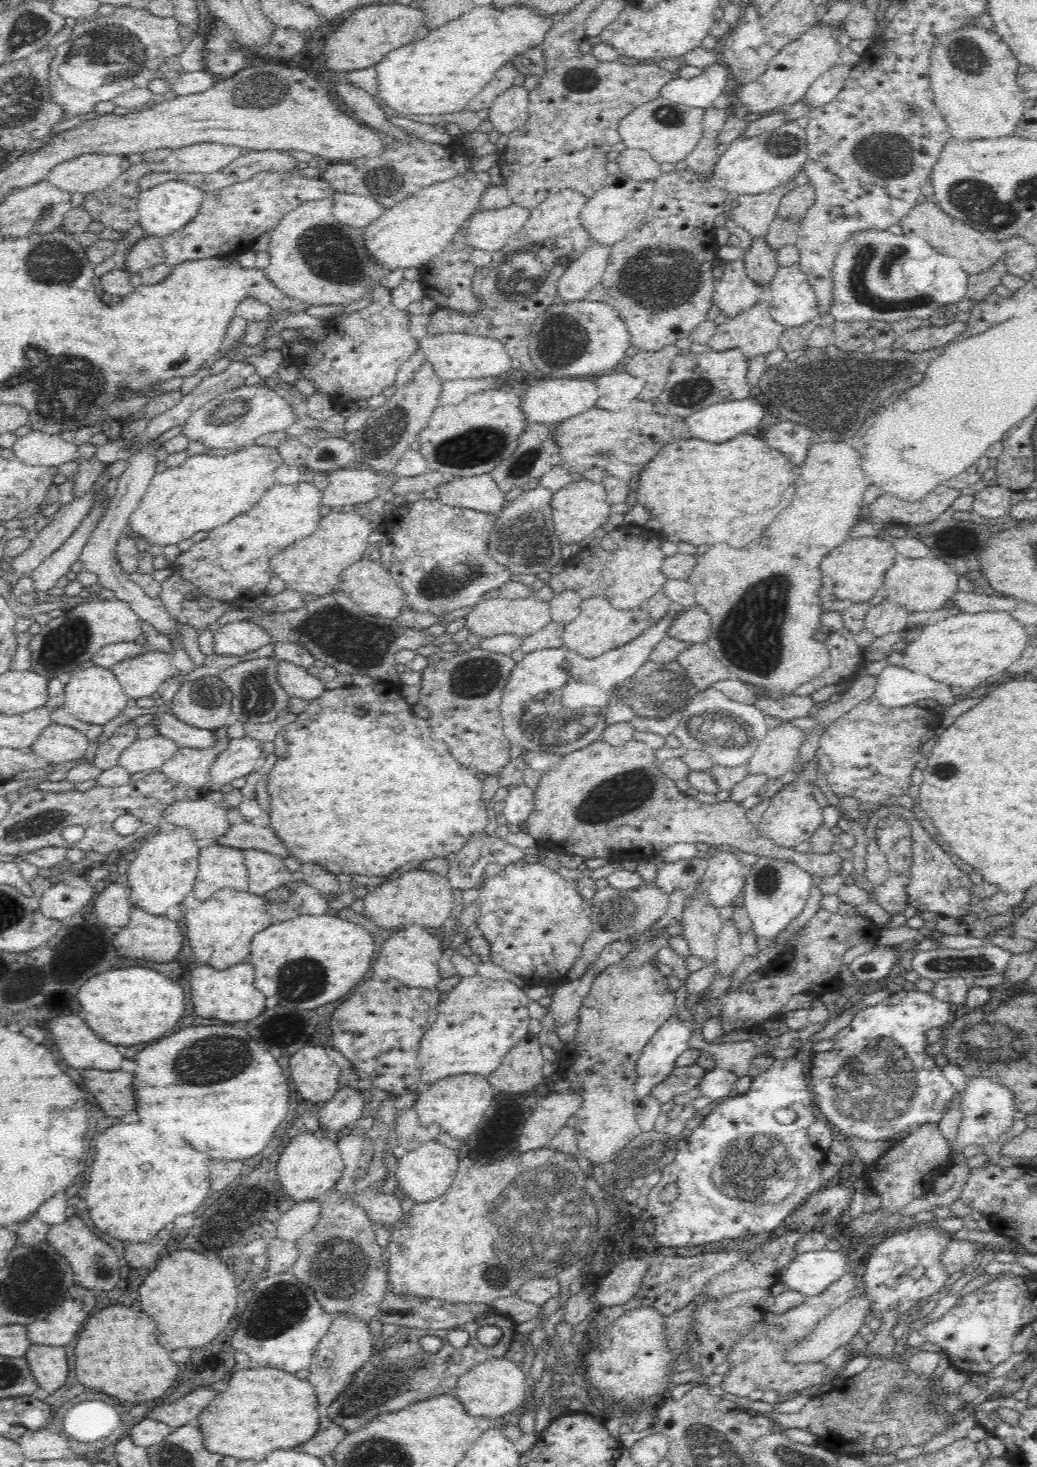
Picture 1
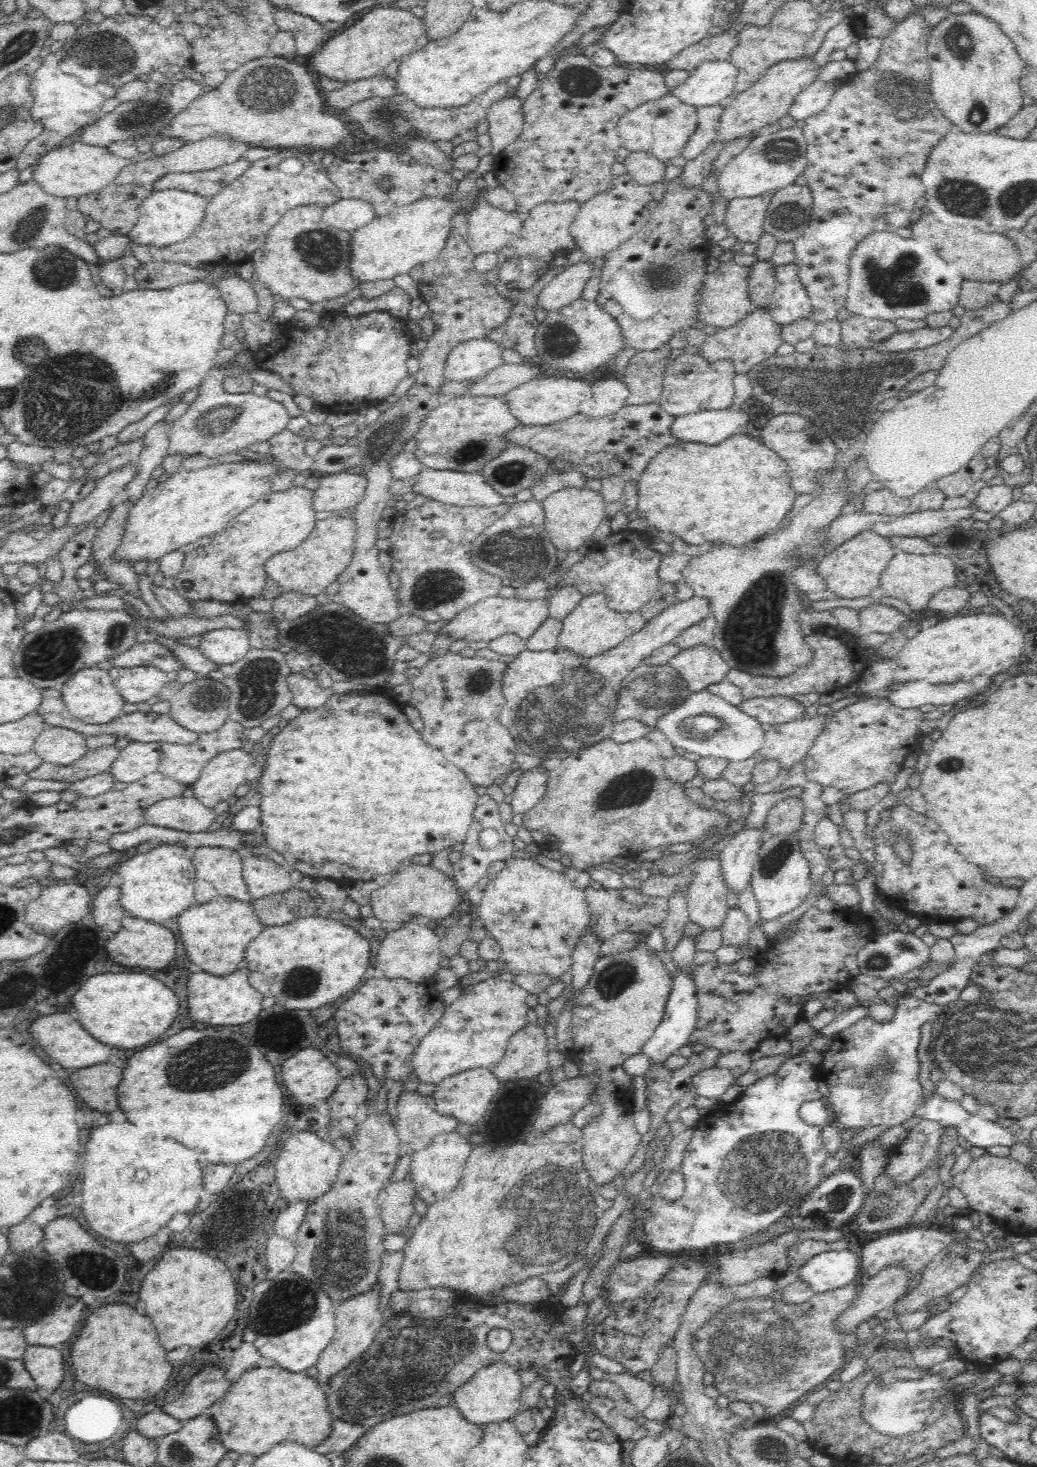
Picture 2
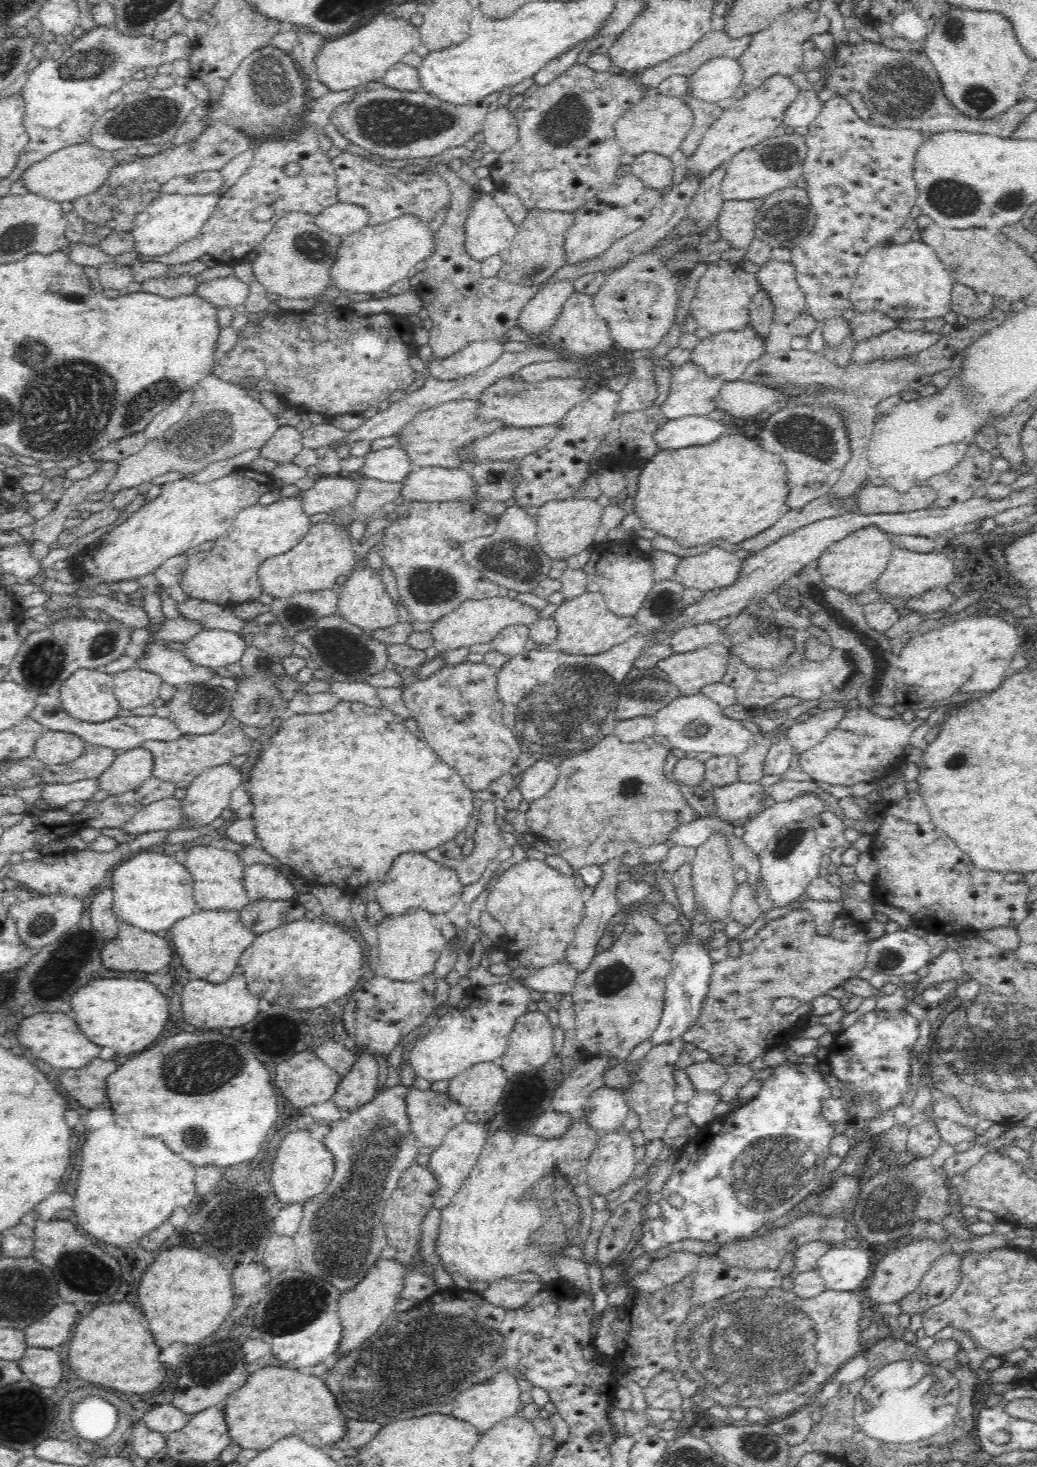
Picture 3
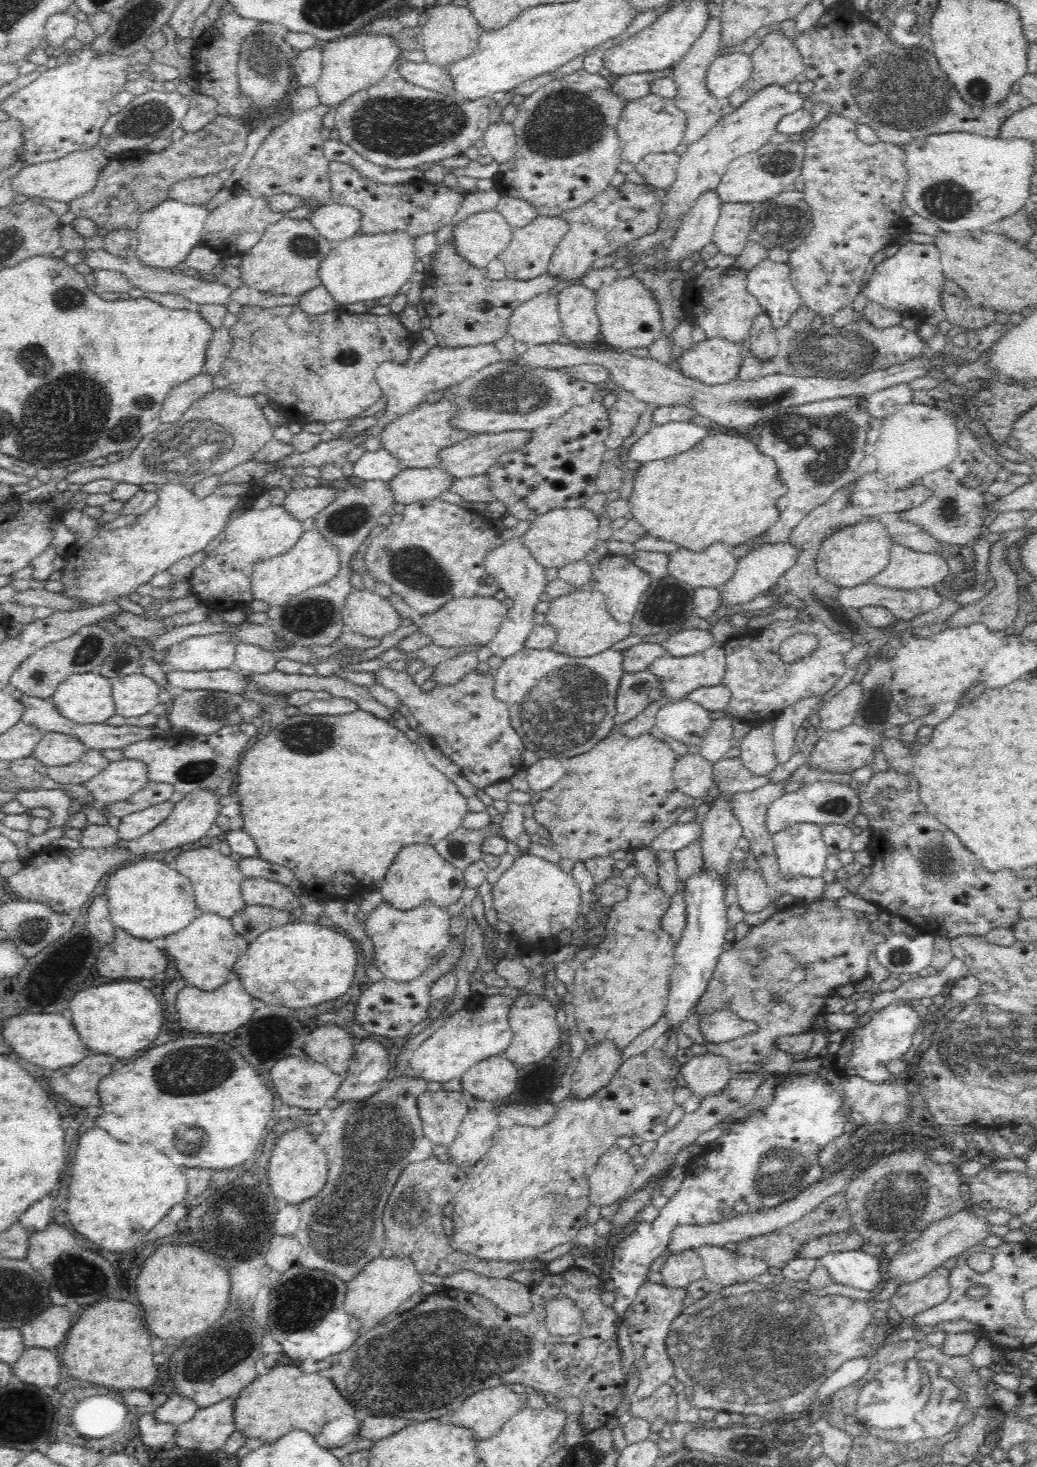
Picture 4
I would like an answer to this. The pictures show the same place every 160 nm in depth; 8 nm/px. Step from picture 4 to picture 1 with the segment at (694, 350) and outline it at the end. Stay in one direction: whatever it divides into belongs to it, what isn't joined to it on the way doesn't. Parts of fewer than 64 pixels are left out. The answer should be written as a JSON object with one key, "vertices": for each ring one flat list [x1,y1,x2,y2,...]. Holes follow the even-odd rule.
{"vertices":[[758,302,738,316,727,318,708,340,710,350,722,352,740,348,750,360,758,354,768,355,779,348,779,338,785,327,772,319,769,306,768,303]]}

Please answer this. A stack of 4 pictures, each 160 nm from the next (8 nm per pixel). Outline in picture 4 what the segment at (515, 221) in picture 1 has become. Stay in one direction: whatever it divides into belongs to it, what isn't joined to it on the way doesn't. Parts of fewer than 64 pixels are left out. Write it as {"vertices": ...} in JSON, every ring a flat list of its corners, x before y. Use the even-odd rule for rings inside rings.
{"vertices":[[496,210,478,212,458,222,453,230,458,254,470,264,485,268,502,251,508,249,513,227]]}

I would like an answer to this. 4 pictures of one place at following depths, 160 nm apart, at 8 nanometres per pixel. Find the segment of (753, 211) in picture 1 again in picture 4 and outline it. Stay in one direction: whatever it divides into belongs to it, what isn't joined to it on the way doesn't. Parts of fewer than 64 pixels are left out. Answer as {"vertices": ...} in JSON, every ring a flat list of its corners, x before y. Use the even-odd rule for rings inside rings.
{"vertices":[[723,203,721,214,713,235,713,242,719,252,740,256,749,242,751,216,756,204]]}

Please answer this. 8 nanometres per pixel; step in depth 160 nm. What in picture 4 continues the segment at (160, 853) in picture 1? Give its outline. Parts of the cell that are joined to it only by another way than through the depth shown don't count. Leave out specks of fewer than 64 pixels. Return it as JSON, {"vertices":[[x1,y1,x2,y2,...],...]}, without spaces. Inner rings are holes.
{"vertices":[[142,859,132,865,126,864,114,869,105,889,108,897,110,918,116,929,124,929,132,936,154,940,160,936,167,937,182,930,196,918,195,890,190,879,178,872,173,864,157,859]]}

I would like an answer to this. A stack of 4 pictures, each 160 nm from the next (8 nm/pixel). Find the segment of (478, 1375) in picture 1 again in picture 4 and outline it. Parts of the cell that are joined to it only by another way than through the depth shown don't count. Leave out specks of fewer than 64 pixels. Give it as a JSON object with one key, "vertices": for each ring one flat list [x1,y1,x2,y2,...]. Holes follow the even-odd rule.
{"vertices":[[498,1385,468,1395,450,1414,450,1422,471,1428,478,1442,497,1434,500,1427,524,1406,519,1394,510,1386]]}

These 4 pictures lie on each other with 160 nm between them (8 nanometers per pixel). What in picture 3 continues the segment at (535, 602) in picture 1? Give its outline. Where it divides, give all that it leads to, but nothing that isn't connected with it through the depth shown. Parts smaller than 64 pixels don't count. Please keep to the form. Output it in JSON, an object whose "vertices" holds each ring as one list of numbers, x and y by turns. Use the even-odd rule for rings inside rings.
{"vertices":[[495,596,483,598,482,600,464,601,456,610,448,612,440,620,436,620,430,632,432,633,432,637,434,637,435,644,433,646,439,650,438,655,440,654,441,656,444,652,448,654,448,652,452,652,454,649,470,648,474,644,491,644,492,640,506,626,523,624,530,628,538,620,540,620,540,611,533,606,507,596]]}

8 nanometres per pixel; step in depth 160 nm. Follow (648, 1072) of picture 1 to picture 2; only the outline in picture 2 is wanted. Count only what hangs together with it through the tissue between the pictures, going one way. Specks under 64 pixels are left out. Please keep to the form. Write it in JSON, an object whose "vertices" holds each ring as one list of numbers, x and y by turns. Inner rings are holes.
{"vertices":[[692,966,690,972,676,970,676,976,672,979,672,990,666,1005,666,1012,662,1022,653,1032,653,1035,644,1043,642,1054,650,1059,650,1064,664,1062,669,1056,676,1055,677,1050,682,1046,687,1046,688,1038,694,1032,698,1020,698,999,696,996,696,987,693,979,695,966]]}

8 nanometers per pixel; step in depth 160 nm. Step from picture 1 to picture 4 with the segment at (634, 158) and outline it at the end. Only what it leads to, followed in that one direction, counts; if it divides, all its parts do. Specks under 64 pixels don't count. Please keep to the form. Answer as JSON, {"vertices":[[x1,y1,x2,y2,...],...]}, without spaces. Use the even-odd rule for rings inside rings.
{"vertices":[[674,152,650,153,636,165,636,172,646,179,652,188,668,189,675,181,681,156]]}

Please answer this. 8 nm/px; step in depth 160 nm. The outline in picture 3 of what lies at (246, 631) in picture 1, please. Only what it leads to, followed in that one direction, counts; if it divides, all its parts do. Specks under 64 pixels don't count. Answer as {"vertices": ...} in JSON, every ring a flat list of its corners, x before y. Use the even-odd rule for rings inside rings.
{"vertices":[[206,628,192,636,190,640,186,640,184,644,186,648,182,652,193,664,211,669,239,663,247,648,243,637,234,631]]}

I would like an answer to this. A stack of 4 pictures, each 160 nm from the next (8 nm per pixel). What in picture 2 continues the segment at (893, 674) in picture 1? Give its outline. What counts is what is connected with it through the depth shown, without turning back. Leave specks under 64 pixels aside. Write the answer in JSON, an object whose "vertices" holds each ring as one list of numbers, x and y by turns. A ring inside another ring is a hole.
{"vertices":[[976,676,970,682,956,682,956,684,928,684,928,680,916,680,906,684,892,684,888,690,887,700,894,706,904,709,919,709,924,704,933,704,935,708,944,704,954,704,960,698,976,694,984,690,992,678]]}

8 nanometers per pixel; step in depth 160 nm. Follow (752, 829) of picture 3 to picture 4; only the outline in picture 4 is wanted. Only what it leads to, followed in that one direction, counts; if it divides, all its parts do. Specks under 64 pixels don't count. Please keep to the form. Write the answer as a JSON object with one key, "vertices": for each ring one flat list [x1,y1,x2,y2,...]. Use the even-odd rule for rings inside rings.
{"vertices":[[834,782,806,783,801,790,786,793,782,798,774,800,765,818,766,828,774,836,777,832,796,823,848,825,854,816,861,812,861,802,859,792,850,785,840,785]]}

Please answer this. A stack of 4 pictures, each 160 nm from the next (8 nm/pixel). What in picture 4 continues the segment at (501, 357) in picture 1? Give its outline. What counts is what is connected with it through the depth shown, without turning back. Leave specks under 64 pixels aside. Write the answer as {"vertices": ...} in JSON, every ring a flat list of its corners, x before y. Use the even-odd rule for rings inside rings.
{"vertices":[[494,343,456,348,442,346,432,347,428,351,428,354,417,363,409,362,407,364,396,364,395,362,388,360,388,362,380,364,376,370,376,382,380,385,382,396,385,396,387,399,387,407,383,411,384,415,380,416,375,426,368,430,346,433,341,437,335,438,349,439,360,433,366,438,380,436,384,427,387,427,392,421,395,421,420,405,422,398,429,392,433,393,440,389,454,386,454,384,460,384,460,382,464,382,466,378,474,376,474,374,479,370,482,370,482,368,486,368,488,364,500,360,500,351]]}

